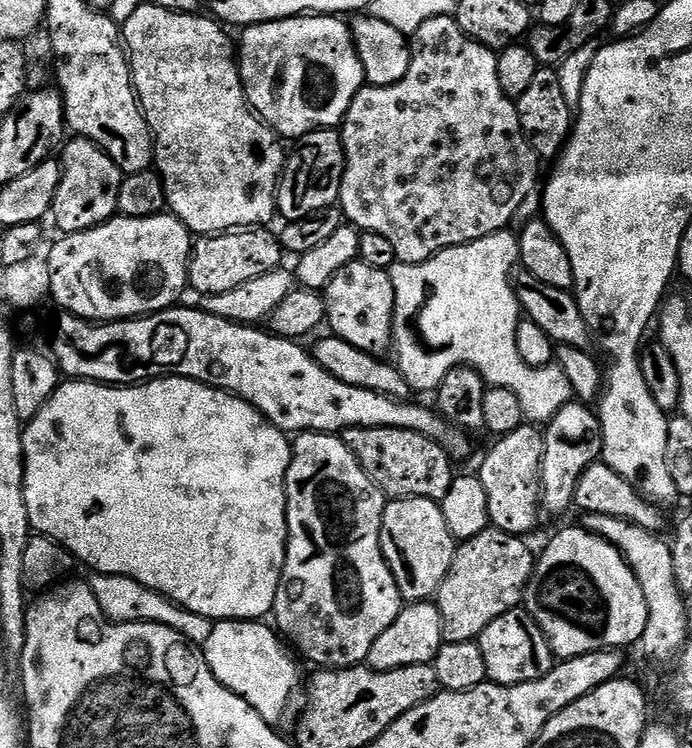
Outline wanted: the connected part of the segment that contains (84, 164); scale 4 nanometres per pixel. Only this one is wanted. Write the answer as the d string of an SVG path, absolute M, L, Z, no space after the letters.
M83 138L70 140L62 148L64 157L60 160L60 181L52 196L52 216L64 234L97 228L117 215L118 190L125 178L120 167L94 142Z

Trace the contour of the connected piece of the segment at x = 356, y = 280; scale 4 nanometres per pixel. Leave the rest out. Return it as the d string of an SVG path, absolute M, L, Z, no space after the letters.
M357 258L342 266L322 291L328 315L326 324L331 335L350 342L350 346L358 346L358 350L366 350L371 356L383 357L384 351L387 353L391 349L392 319L396 309L391 271L366 266L366 262Z

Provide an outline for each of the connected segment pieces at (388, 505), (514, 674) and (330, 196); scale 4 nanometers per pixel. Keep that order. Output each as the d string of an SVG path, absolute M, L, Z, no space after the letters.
M399 497L385 503L381 552L404 602L428 602L435 597L446 578L446 570L450 570L450 562L454 562L457 547L437 501Z
M523 607L511 608L502 618L494 618L486 630L482 630L479 638L479 646L482 650L482 658L486 662L486 674L493 684L505 684L514 686L522 682L534 682L541 680L546 674L550 674L554 657L546 634L534 622L530 613Z
M320 129L308 135L299 137L295 141L295 148L289 151L285 161L285 167L281 173L280 187L277 189L276 206L279 215L285 221L297 221L307 214L312 214L316 210L333 207L340 197L341 178L345 170L344 143L335 129Z

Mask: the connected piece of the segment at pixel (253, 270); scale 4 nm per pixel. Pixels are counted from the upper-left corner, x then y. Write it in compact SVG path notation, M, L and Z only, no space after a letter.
M264 226L255 228L237 228L231 232L219 232L216 236L201 236L193 243L192 253L188 259L188 283L191 291L200 292L201 297L214 294L226 294L226 290L234 290L242 286L242 282L254 282L254 278L262 278L262 274L270 274L281 267L282 249L275 231Z

